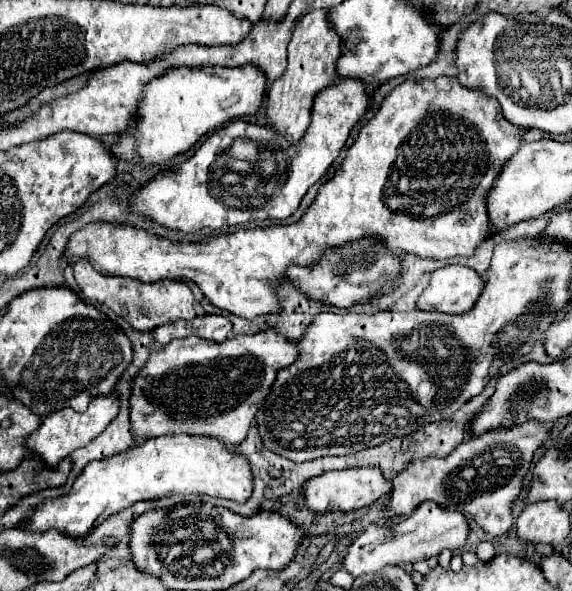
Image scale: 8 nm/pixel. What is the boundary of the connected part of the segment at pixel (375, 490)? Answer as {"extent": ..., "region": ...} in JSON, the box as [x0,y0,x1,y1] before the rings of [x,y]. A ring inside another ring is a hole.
{"extent":[302,468,392,514],"region":[[[350,468],[350,470],[324,472],[302,484],[306,506],[314,514],[326,514],[326,512],[336,512],[336,510],[350,512],[350,510],[370,506],[374,500],[384,496],[390,488],[392,486],[388,484],[388,480],[384,480],[384,476],[378,468]]]}

